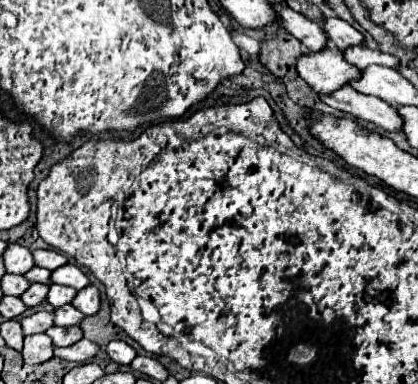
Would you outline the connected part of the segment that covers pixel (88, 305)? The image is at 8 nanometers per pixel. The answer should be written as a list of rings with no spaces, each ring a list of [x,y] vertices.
[[[96,286],[84,288],[78,292],[78,296],[74,298],[74,308],[78,308],[82,314],[86,316],[94,316],[100,310],[100,292]]]

